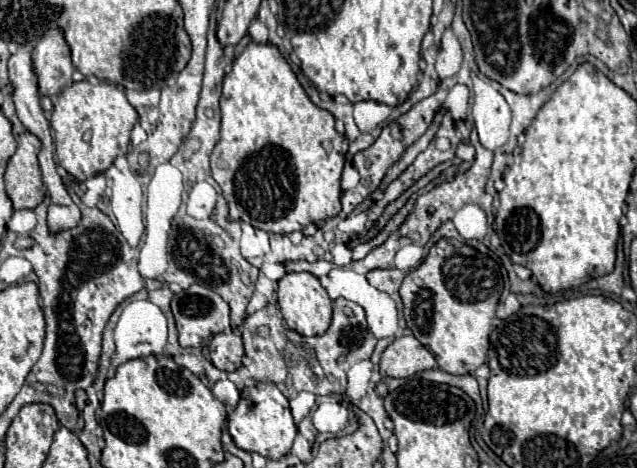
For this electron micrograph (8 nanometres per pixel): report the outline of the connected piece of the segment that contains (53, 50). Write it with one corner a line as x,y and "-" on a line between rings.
57,28
45,30
33,50
33,68
43,96
55,96
61,88
71,84
75,66
71,62
65,36

